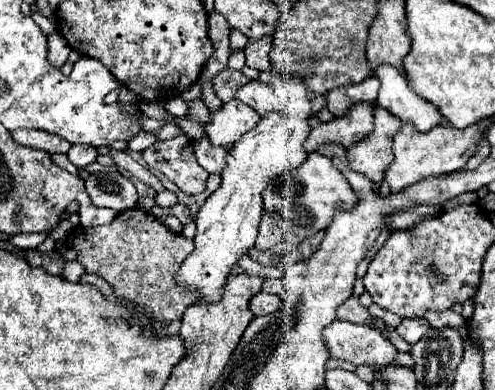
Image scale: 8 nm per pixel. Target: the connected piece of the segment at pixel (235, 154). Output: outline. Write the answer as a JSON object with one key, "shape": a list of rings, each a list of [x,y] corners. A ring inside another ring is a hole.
{"shape":[[[300,79],[284,81],[276,87],[276,93],[284,103],[286,113],[268,113],[252,131],[234,143],[226,157],[220,187],[206,199],[196,215],[198,231],[194,237],[194,251],[184,259],[176,279],[182,287],[200,291],[198,301],[214,303],[222,297],[222,287],[232,265],[254,247],[262,217],[262,191],[276,175],[300,167],[308,157],[304,151],[304,141],[310,133],[308,87]]]}

